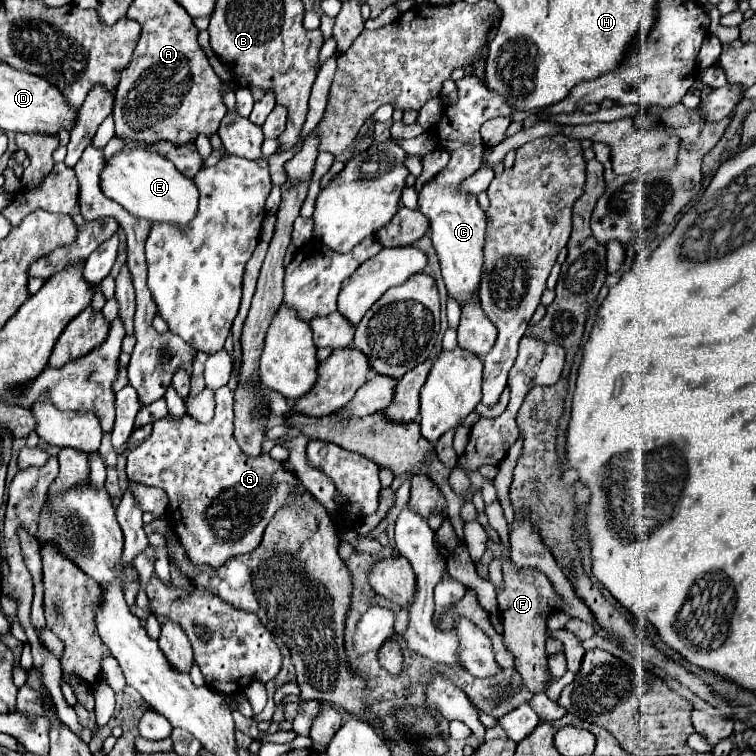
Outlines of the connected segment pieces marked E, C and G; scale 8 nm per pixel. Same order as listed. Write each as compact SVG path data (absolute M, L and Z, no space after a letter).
M136 147L122 149L106 159L104 169L100 171L100 189L102 193L120 203L134 217L154 221L168 221L176 225L186 225L198 209L198 189L192 179L178 173L178 169L156 151Z
M466 73L464 79L456 81L458 99L454 105L446 105L438 123L430 129L430 135L436 139L438 147L448 151L450 161L448 165L438 171L432 179L428 179L422 189L418 191L418 209L430 221L430 235L434 249L440 259L440 269L448 293L456 297L460 303L468 301L472 293L478 293L480 273L482 273L482 245L484 245L484 229L486 229L486 215L480 209L474 195L458 191L460 183L476 173L484 163L484 143L480 137L480 127L484 121L494 117L510 117L514 109L500 97L492 93L474 73Z
M220 387L216 391L216 413L210 423L200 423L190 415L182 415L180 419L166 415L164 419L154 423L154 431L148 439L128 453L128 479L144 485L156 485L168 493L170 507L164 513L166 523L170 523L170 529L176 533L180 545L184 545L186 557L190 557L196 567L204 565L210 569L218 569L228 559L254 551L260 545L264 529L274 513L290 503L290 497L296 489L294 475L282 461L272 459L268 453L252 459L240 451L232 431L232 409L232 391L228 387Z

